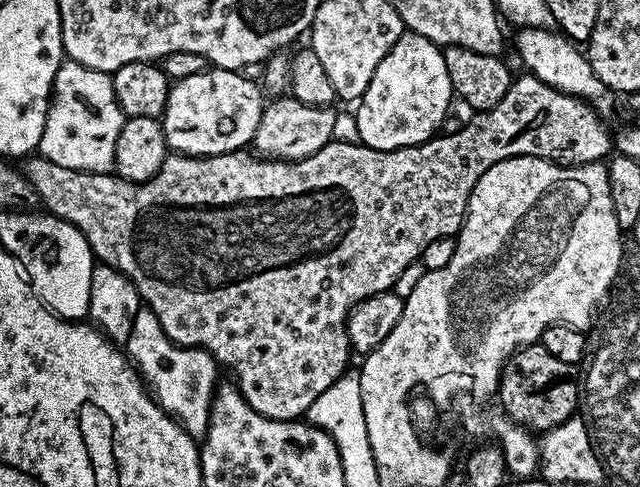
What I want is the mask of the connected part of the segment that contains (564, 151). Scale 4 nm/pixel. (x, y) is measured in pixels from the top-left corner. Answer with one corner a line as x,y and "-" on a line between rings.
523,73
520,79
519,76
512,78
505,97
501,97
501,101
493,105
493,109
470,117
472,119
468,118
457,133
439,133
434,139
420,143
417,147
402,147
396,151
374,151
372,147
366,147
358,141
332,141
317,149
317,153
294,161
260,157
247,149
220,155
171,153
161,169
157,169
157,173
153,173
153,177
149,177
149,181
144,183
130,183
117,173
78,171
42,157
31,157
35,159
28,161
25,174
33,189
37,189
42,206
50,214
73,224
83,234
91,247
92,255
100,264
120,271
133,281
140,300
155,314
157,321
161,321
161,329
165,329
174,343
181,347
201,347
204,351
210,351
220,368
228,367
235,374
234,382
245,401
266,419
299,419
306,416
309,405
313,405
313,401
317,401
317,397
321,397
321,393
325,393
325,389
329,389
329,385
337,382
348,370
347,362
353,358
353,352
347,332
347,316
361,301
382,291
392,290
397,277
401,277
407,266
420,258
431,241
458,236
463,219
467,216
467,202
473,193
473,185
477,185
485,169
497,165
497,161
522,155
541,157
548,159
550,163
564,165
597,163
606,160
613,151
613,135
612,132
607,132
607,127
603,124
604,116
600,112
585,100
578,99
576,95
561,93
530,73

